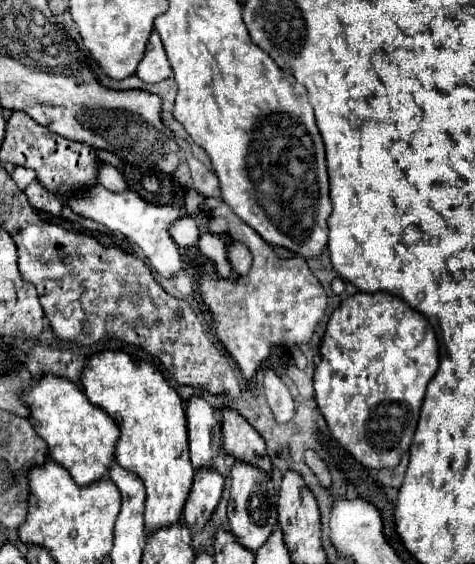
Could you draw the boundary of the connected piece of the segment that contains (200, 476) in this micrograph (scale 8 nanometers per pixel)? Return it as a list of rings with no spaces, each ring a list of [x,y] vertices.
[[[196,470],[194,484],[184,508],[184,522],[192,532],[202,530],[210,522],[222,498],[222,490],[224,478],[216,470]]]

